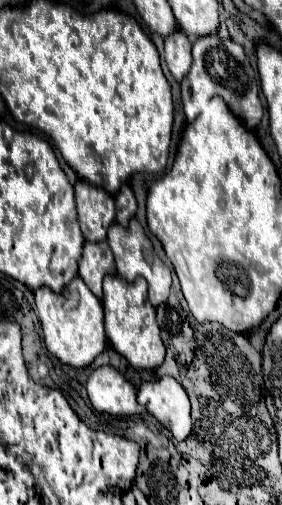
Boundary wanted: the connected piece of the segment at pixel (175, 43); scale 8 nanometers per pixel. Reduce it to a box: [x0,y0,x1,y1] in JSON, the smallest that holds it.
[165,30,191,82]

